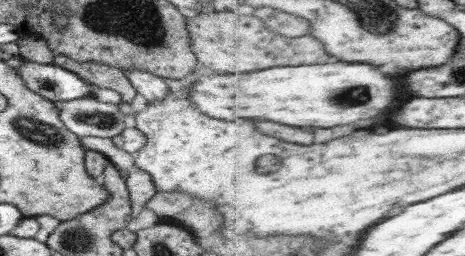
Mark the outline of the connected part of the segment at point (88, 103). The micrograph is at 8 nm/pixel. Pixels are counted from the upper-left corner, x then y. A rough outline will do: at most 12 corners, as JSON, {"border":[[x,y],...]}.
{"border":[[92,95],[53,101],[67,131],[80,137],[119,135],[125,115]]}

